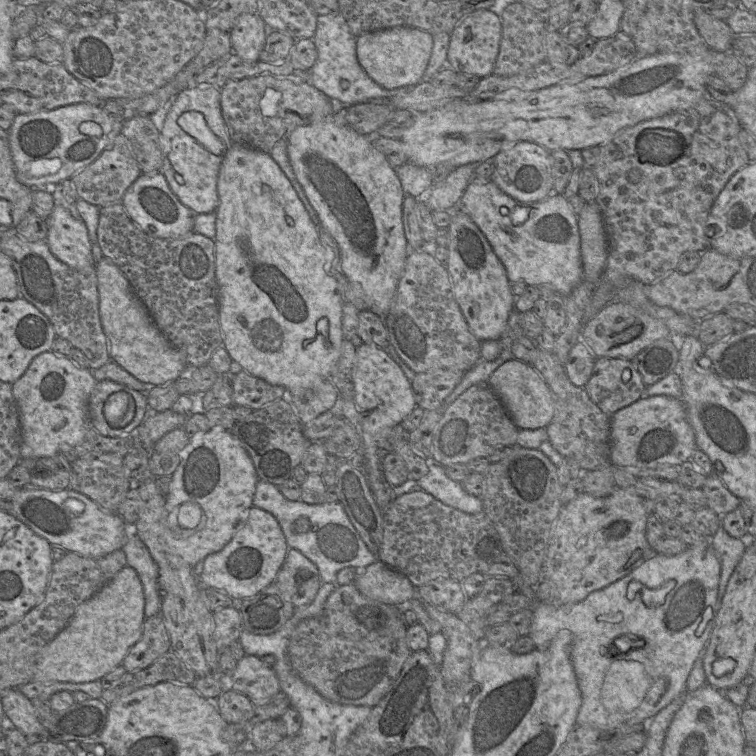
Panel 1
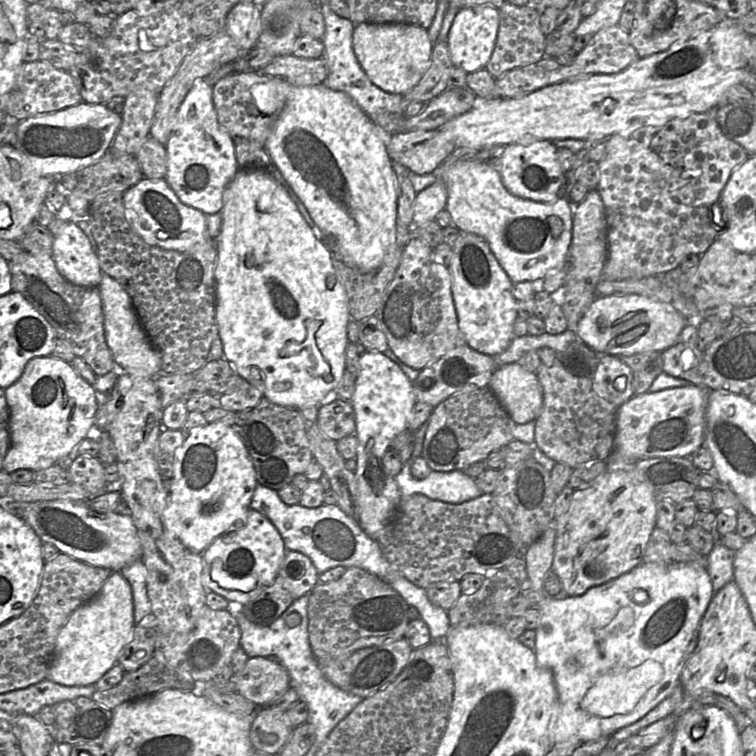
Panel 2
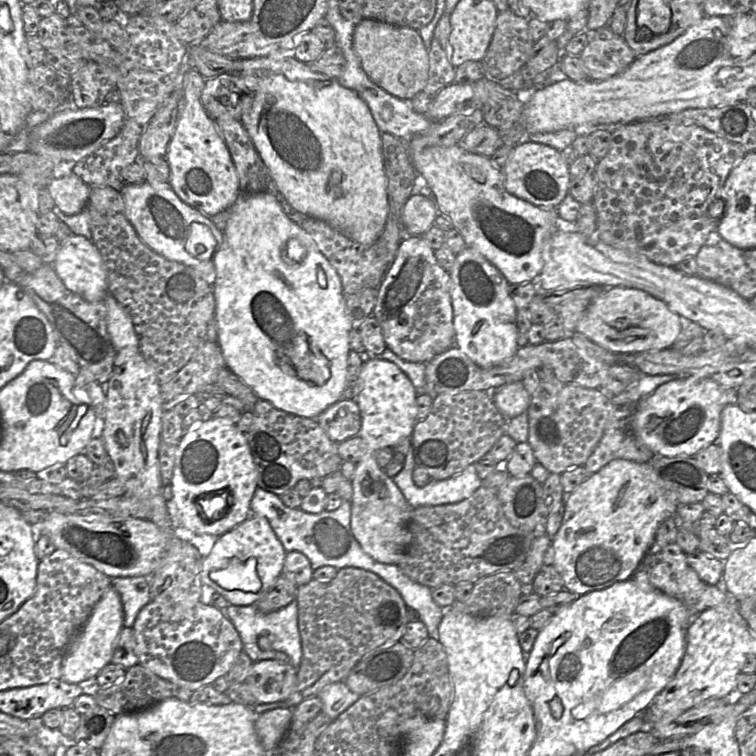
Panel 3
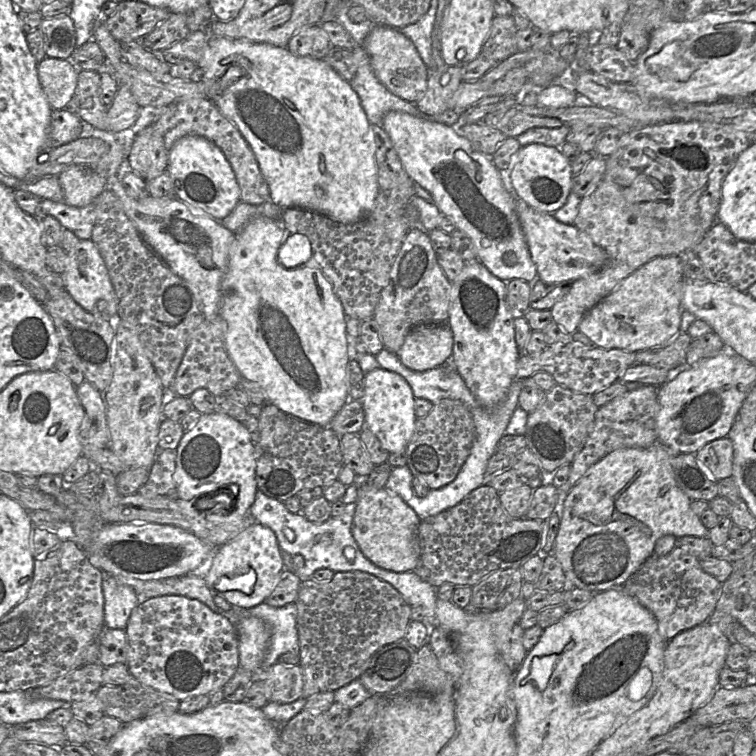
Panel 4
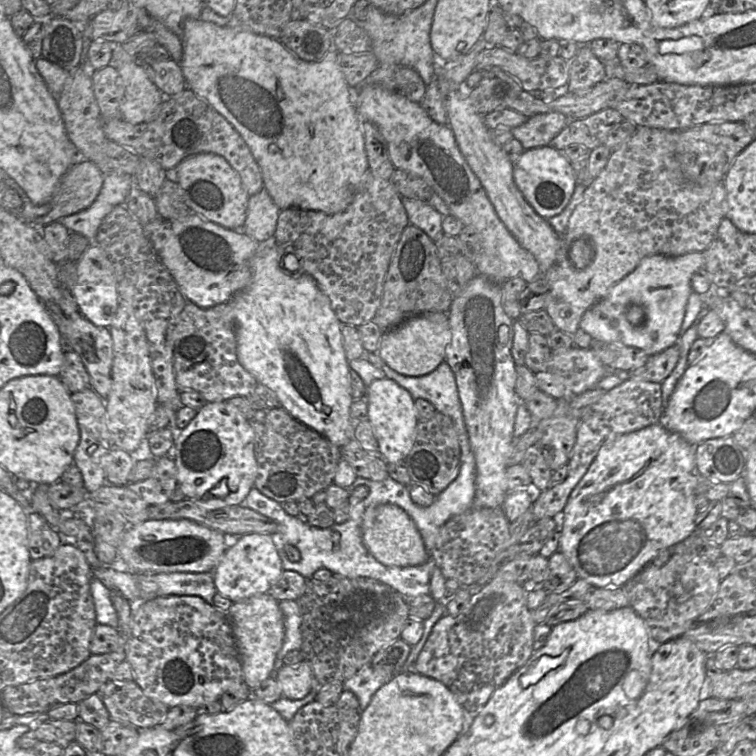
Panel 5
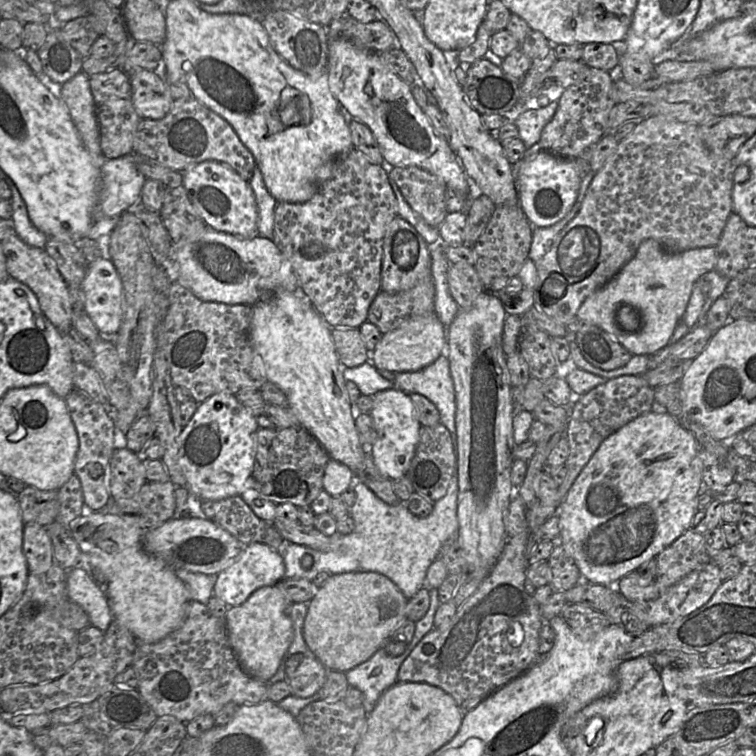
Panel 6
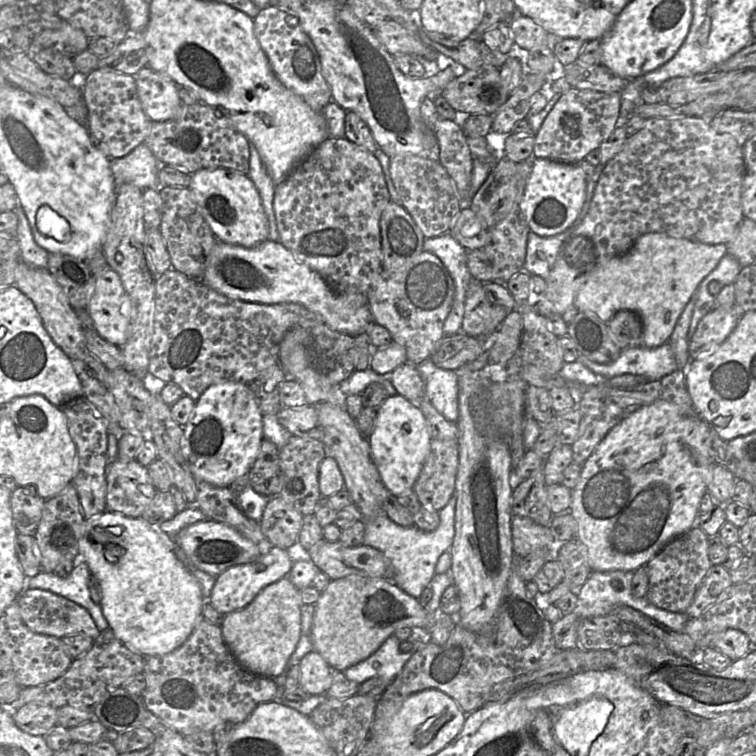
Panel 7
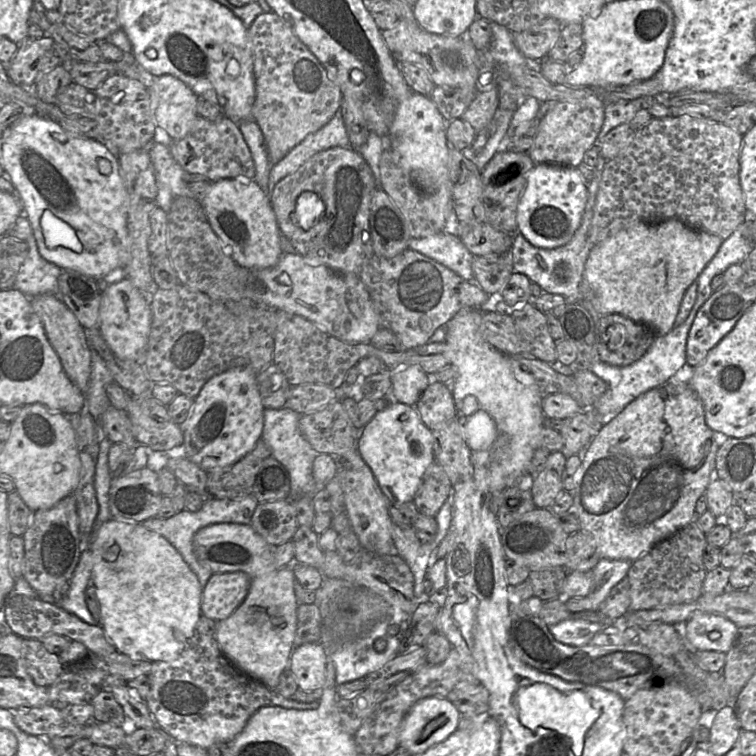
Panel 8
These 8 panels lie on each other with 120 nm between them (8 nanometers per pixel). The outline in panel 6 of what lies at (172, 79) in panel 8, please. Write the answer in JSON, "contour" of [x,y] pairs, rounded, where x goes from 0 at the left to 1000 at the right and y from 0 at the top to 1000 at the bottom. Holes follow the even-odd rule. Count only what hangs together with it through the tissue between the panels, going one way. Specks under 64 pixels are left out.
{"contour":[[[179,91],[171,98],[175,115],[175,134],[187,157],[209,159],[225,147],[229,128],[224,115],[201,93]]]}

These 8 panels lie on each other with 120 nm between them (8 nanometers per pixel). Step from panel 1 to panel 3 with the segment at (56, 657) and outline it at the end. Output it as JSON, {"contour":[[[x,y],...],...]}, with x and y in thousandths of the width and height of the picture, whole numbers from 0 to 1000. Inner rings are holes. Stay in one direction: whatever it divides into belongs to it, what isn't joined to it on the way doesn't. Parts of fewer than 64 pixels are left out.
{"contour":[[[146,774],[126,800],[116,820],[90,853],[82,873],[79,898],[90,903],[104,905],[127,896],[140,880],[147,877],[152,849],[164,829],[163,819],[160,791],[153,779]]]}

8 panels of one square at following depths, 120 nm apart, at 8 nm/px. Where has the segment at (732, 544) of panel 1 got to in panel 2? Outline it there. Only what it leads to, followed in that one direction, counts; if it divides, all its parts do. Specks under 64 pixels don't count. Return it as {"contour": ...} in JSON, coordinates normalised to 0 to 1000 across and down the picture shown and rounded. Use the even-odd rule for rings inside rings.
{"contour":[[[948,713],[940,731],[935,737],[935,755],[938,758],[944,784],[952,782],[970,767],[972,729],[962,725]]]}

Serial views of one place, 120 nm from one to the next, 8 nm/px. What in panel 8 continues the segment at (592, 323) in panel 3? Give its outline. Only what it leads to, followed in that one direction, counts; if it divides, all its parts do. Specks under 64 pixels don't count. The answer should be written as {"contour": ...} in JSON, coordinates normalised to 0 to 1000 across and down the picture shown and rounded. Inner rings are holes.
{"contour":[[[898,290],[869,295],[839,295],[787,323],[782,329],[771,361],[769,386],[794,417],[820,415],[858,431],[869,444],[892,434],[892,425],[909,381],[948,335],[956,316],[918,303]]]}

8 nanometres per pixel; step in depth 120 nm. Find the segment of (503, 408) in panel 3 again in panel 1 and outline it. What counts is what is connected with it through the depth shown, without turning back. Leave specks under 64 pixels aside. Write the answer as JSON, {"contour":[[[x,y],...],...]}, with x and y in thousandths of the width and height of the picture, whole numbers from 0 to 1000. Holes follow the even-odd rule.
{"contour":[[[677,474],[653,491],[647,509],[687,569],[722,566],[729,560],[734,545],[730,519],[702,481]]]}

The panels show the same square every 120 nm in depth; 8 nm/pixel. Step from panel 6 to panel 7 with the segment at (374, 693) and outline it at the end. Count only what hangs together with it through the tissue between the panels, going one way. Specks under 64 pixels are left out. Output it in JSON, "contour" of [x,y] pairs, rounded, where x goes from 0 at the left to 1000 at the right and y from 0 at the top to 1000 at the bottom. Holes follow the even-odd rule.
{"contour":[[[517,840],[492,866],[454,888],[456,896],[474,905],[493,896],[517,903],[546,866],[544,861],[530,862],[529,849]]]}

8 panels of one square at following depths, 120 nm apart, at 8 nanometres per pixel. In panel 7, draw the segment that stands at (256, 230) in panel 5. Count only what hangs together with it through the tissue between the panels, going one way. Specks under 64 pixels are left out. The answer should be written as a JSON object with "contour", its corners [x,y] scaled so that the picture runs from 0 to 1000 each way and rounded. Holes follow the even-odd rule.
{"contour":[[[329,188],[331,213],[328,234],[335,239],[343,254],[347,272],[354,294],[354,317],[369,319],[365,290],[361,278],[364,243],[353,228],[353,222],[345,210],[339,194]]]}

